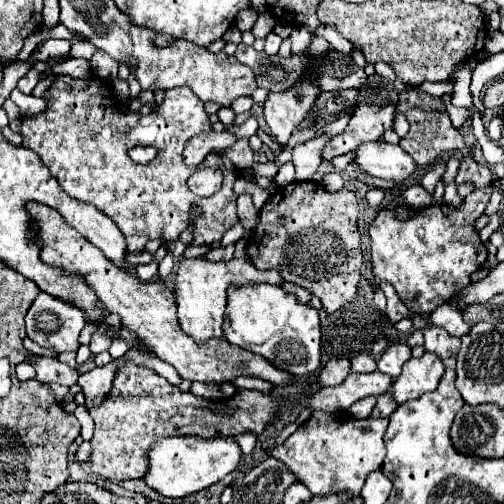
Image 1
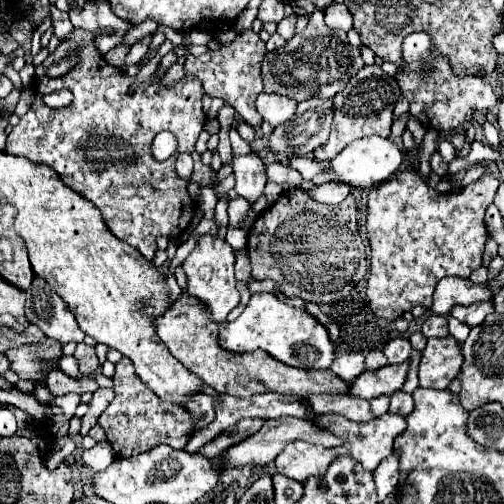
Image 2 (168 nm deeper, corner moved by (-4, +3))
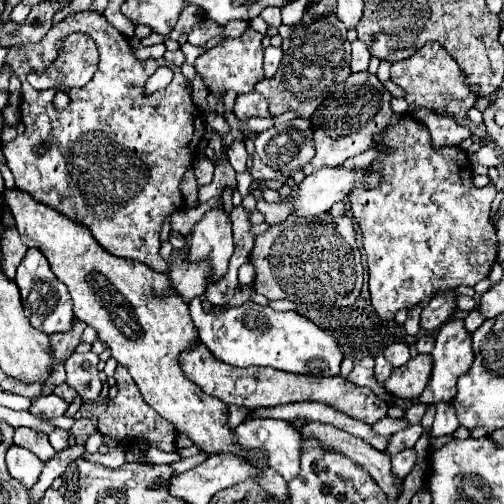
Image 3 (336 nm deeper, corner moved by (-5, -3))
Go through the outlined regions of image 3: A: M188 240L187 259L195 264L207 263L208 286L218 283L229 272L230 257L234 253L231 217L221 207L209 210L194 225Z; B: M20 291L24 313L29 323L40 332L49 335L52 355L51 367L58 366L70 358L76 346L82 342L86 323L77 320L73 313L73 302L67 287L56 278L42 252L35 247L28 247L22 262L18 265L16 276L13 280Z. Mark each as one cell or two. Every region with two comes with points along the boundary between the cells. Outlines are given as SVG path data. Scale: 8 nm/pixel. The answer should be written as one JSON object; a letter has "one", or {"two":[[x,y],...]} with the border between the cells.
{"A":"one","B":{"two":[[75,319],[68,331],[49,335]]}}

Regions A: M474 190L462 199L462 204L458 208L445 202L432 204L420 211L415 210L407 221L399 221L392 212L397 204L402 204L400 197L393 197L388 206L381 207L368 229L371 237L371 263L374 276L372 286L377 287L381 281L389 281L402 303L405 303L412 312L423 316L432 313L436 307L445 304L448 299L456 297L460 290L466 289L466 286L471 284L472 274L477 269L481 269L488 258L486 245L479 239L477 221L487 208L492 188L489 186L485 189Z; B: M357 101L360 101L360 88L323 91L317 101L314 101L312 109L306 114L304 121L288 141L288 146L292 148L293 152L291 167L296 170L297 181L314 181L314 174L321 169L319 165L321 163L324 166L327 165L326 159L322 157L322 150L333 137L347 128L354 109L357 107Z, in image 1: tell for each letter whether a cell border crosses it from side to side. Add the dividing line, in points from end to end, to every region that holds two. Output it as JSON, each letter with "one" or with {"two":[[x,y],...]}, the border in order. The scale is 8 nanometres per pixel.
{"A":"one","B":{"two":[[332,137],[323,133],[320,136],[316,135],[307,140],[302,140],[291,147]]}}

